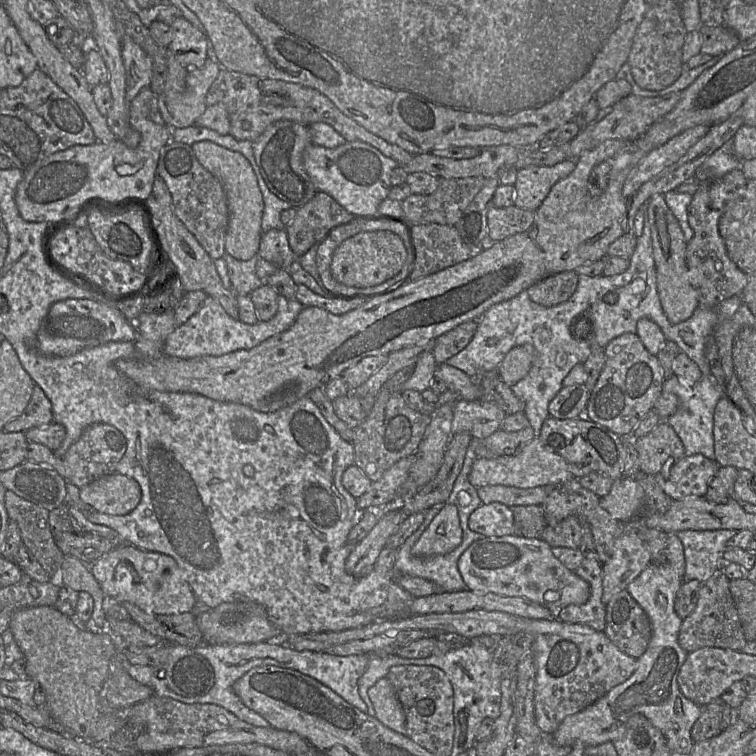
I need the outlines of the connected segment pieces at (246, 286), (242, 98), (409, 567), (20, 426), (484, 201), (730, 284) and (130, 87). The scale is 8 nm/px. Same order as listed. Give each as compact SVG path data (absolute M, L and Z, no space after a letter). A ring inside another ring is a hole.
M227 253L222 257L228 268L228 274L232 283L232 290L236 295L250 296L257 288L265 284L255 273L258 253L249 260L239 260Z
M221 68L206 94L207 106L221 104L228 112L230 133L238 140L254 141L272 123L291 120L310 125L324 122L331 125L346 141L362 141L378 149L385 156L405 165L414 155L398 145L391 144L366 130L341 112L334 103L318 90L298 83L261 78Z
M434 505L430 509L428 509L425 513L425 517L423 522L418 527L418 529L411 534L404 544L397 550L396 560L395 560L395 570L399 573L399 575L410 575L416 576L420 578L424 578L434 582L441 592L456 592L458 586L461 589L467 589L467 586L459 572L458 569L458 560L462 553L477 539L481 539L480 536L482 534L472 531L471 529L462 529L463 538L461 544L454 549L452 552L443 555L436 555L429 558L419 558L412 554L411 549L422 533L429 526L434 517L440 512L443 505Z
M34 385L30 401L24 411L9 421L3 430L5 432L25 432L31 428L48 426L52 422L52 404L44 391L38 385Z
M499 177L487 179L486 184L464 210L461 218L454 225L462 240L468 245L486 246L488 239L489 209L493 206L493 196L500 185Z
M734 169L720 179L703 181L688 207L688 222L693 237L687 243L686 262L700 307L715 308L727 298L741 295L747 284L746 275L729 257L718 228L726 206L744 193L747 181L741 169Z
M129 37L121 38L121 54L126 72L126 98L132 101L139 92L149 87L152 80L152 59L150 56Z

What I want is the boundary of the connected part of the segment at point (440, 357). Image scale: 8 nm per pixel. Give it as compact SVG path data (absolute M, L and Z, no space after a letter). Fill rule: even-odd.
M479 319L470 320L437 337L432 351L437 364L445 363L462 351L471 341L478 324Z

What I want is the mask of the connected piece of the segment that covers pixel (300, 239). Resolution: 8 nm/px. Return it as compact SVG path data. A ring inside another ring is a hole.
M317 191L304 205L296 208L296 215L286 226L288 243L297 256L319 243L329 231L353 219L354 215L326 192Z

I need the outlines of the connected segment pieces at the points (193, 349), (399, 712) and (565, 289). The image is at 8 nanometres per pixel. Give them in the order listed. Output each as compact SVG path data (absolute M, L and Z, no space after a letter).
M278 295L278 310L269 321L258 321L249 325L233 319L218 300L207 296L199 310L184 324L178 326L165 340L164 354L182 359L203 356L222 356L238 350L250 350L263 341L289 329L295 322L304 306L296 299L288 299Z
M385 676L368 689L375 718L389 729L406 735L406 718L394 687Z
M571 270L549 275L531 285L527 292L533 302L552 307L567 301L577 285L578 273Z

